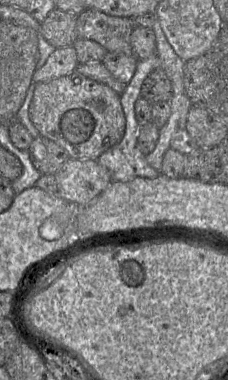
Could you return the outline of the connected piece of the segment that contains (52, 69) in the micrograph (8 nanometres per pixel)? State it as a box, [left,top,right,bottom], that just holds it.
[33,45,78,82]

